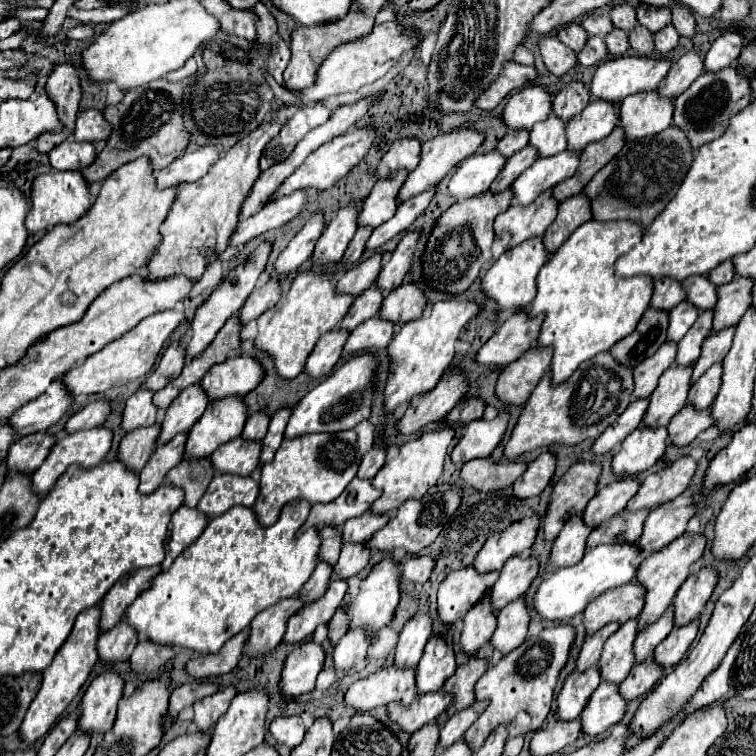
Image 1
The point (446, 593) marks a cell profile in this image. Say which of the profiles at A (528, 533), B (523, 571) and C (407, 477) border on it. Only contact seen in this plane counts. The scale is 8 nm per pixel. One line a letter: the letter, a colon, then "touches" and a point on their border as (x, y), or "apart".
A: touches (485, 571)
B: touches (494, 583)
C: apart

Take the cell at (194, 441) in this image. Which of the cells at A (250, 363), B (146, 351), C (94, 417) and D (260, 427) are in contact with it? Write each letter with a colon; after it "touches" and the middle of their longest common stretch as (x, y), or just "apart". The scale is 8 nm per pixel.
A: touches (227, 397)
B: apart
C: apart
D: touches (244, 425)

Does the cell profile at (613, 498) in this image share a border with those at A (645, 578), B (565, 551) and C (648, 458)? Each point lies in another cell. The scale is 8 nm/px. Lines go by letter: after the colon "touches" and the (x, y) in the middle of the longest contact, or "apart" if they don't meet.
A: apart
B: touches (587, 522)
C: touches (627, 474)

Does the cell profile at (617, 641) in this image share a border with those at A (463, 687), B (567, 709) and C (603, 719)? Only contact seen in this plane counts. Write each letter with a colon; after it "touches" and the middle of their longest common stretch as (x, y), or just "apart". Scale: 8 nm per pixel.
A: apart
B: touches (599, 672)
C: touches (609, 681)

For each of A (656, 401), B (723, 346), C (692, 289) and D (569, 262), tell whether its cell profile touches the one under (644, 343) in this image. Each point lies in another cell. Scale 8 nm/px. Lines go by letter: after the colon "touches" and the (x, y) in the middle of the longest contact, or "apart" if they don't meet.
A: apart
B: apart
C: apart
D: touches (631, 331)

